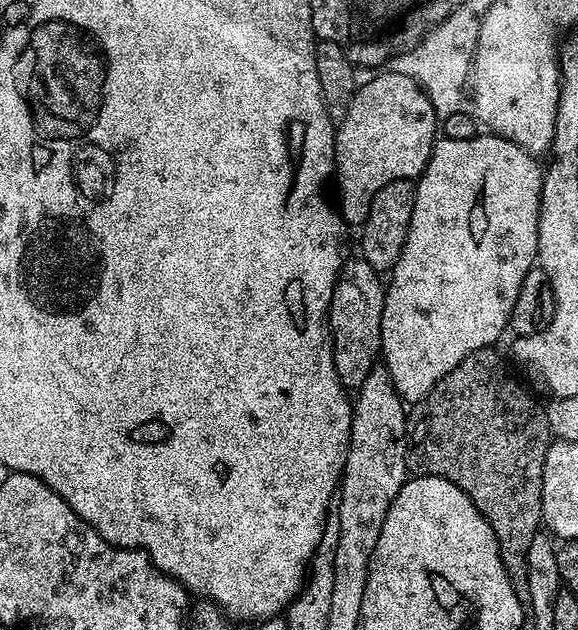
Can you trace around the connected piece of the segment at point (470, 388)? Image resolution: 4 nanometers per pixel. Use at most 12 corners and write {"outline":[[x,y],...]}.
{"outline":[[497,349],[408,418],[406,469],[460,488],[532,604],[552,435]]}

